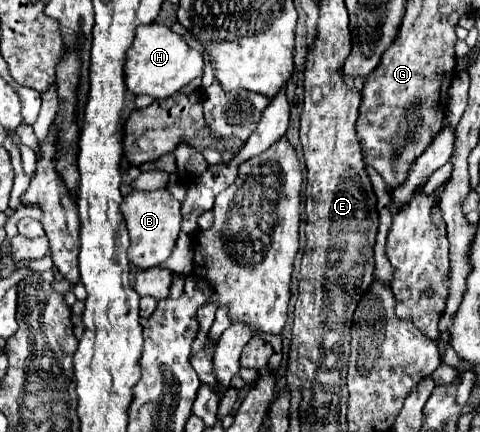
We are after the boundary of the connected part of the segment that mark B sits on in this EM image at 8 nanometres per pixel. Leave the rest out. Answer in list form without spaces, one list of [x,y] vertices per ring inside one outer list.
[[[133,190],[129,196],[125,196],[121,214],[127,222],[131,246],[129,246],[129,260],[137,268],[153,268],[161,262],[165,262],[175,246],[177,234],[181,230],[181,204],[169,190],[153,190],[153,192],[141,192]]]

